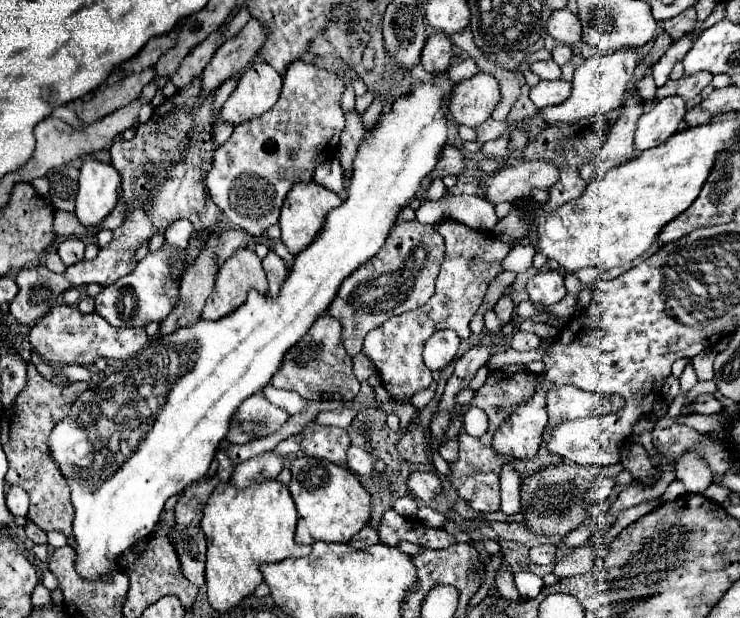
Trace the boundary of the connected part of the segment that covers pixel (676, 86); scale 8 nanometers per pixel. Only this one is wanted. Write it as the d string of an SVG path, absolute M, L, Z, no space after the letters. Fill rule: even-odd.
M698 72L698 74L692 74L692 76L682 76L680 80L668 80L662 88L658 88L656 100L664 98L664 96L678 94L688 102L688 100L696 98L710 84L710 80L712 80L712 74L706 74L706 72Z

